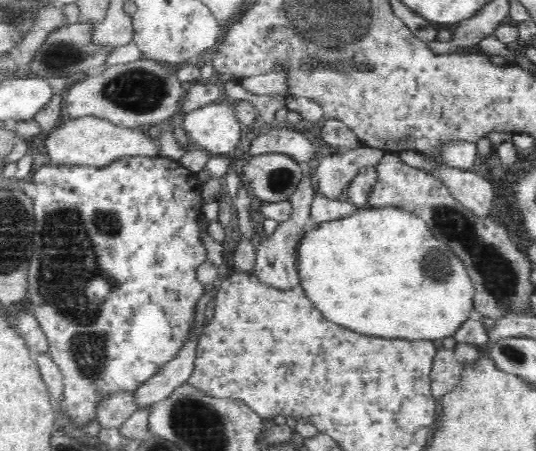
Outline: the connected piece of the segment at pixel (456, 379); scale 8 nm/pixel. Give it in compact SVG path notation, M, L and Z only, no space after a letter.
M439 349L430 373L431 391L438 402L461 381L464 367L464 364L456 359L453 350Z

